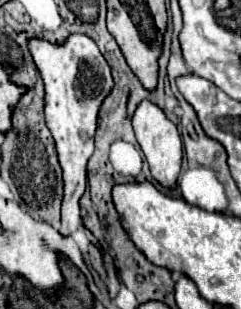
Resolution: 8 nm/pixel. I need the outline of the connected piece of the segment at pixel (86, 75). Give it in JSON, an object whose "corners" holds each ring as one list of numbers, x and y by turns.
{"corners":[[72,33,64,43,48,43,46,39,28,39,30,55,44,81,44,115,46,127,50,129,58,161,64,179,64,199,62,199,62,225,60,233,70,235,82,225,80,197,86,189,86,163,94,151,94,133,98,127,98,113,104,99,114,87,112,67,100,53,98,45,82,33]]}

